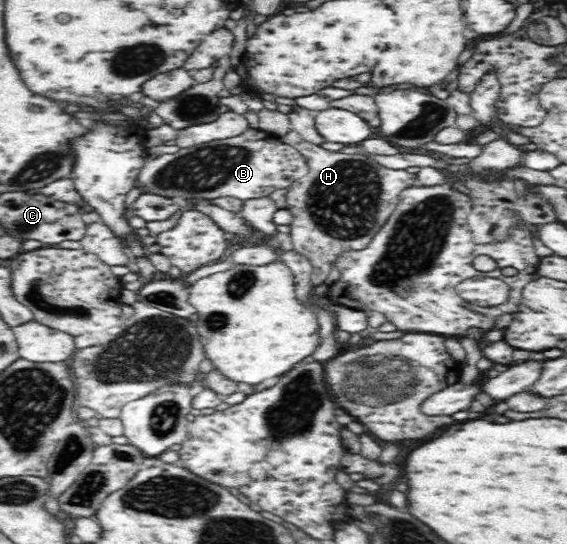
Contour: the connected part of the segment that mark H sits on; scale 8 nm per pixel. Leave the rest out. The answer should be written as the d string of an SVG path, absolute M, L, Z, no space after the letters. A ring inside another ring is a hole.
M293 131L281 140L298 150L308 167L306 175L290 184L286 192L286 209L292 215L292 250L311 264L314 269L311 285L318 286L327 279L330 266L341 252L366 248L374 232L378 232L378 226L382 226L397 208L401 193L417 185L417 174L384 168L368 156L330 152L304 142ZM366 184L368 190L362 190Z

